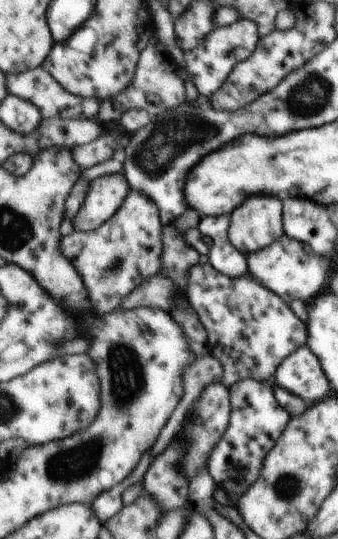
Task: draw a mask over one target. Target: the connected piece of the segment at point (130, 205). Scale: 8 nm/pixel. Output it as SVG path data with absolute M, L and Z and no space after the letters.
M130 190L121 208L105 224L93 232L73 231L61 238L61 254L83 276L83 284L89 292L91 318L113 312L121 300L135 290L143 280L161 270L161 218L157 204L141 192Z

